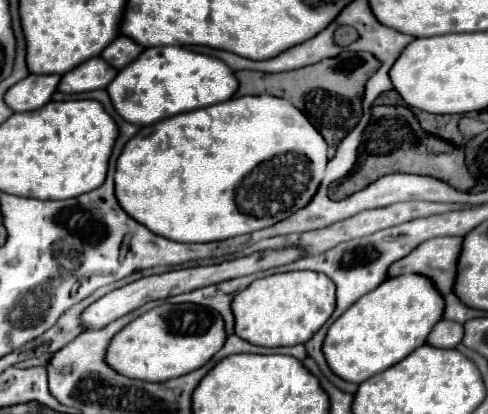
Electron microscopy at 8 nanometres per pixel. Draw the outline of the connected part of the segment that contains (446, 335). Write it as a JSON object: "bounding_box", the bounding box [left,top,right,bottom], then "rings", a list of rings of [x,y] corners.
{"bounding_box":[427,321,463,349],"rings":[[[439,321],[435,327],[433,327],[433,333],[429,335],[427,343],[429,345],[435,345],[435,347],[445,347],[445,349],[453,349],[457,347],[461,341],[463,341],[463,325],[457,323],[457,321]]]}

